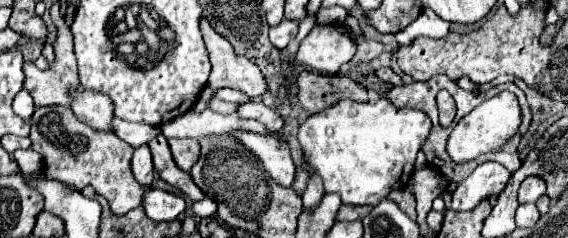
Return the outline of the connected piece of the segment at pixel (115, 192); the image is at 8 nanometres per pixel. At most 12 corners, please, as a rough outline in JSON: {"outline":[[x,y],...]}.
{"outline":[[71,108],[31,116],[31,148],[53,180],[91,184],[113,214],[141,206],[133,148]]}

